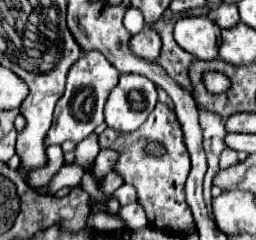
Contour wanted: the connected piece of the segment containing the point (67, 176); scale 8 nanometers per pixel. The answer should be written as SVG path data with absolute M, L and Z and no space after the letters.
M64 164L64 166L60 168L60 172L52 178L52 182L46 186L46 192L48 192L48 194L54 194L56 190L60 190L60 188L64 188L64 186L74 188L74 186L80 184L82 176L84 176L86 172L90 172L90 170L92 170L92 168L82 168L82 166L76 166L76 164Z

